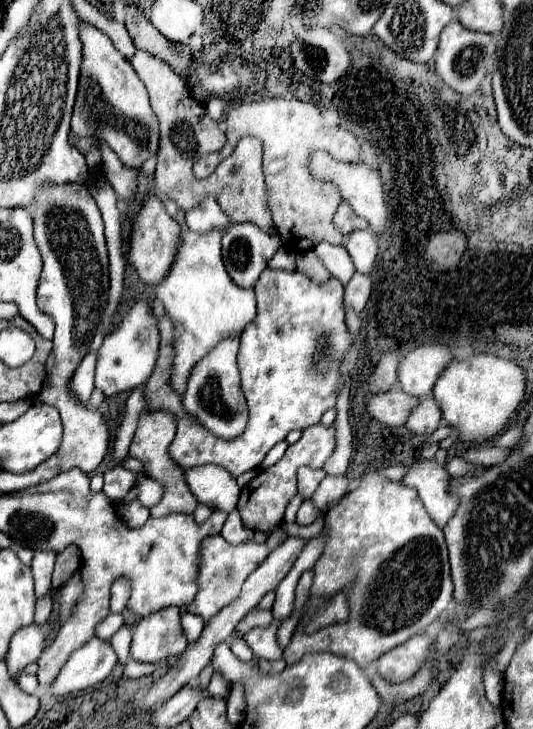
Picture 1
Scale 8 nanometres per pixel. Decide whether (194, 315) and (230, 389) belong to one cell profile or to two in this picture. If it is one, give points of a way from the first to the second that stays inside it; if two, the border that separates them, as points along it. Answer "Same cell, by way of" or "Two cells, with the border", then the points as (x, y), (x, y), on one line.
Two cells, with the border (182, 398), (185, 395), (189, 378), (196, 365), (204, 357), (207, 357), (208, 353), (211, 353), (212, 349), (215, 349), (224, 339), (239, 336)

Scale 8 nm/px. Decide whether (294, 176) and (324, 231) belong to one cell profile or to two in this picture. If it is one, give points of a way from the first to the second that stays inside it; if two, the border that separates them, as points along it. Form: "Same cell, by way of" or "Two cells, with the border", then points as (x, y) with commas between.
Same cell, by way of (310, 205)

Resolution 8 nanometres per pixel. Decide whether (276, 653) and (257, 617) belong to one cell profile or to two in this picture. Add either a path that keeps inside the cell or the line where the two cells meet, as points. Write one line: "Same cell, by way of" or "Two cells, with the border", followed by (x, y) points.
Two cells, with the border (243, 636), (254, 627), (265, 627), (270, 625), (270, 623), (275, 618)

